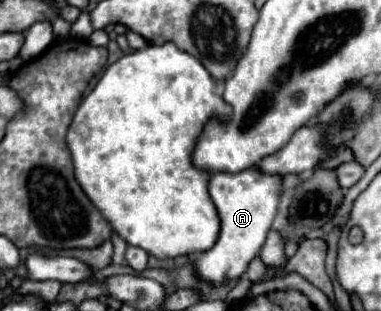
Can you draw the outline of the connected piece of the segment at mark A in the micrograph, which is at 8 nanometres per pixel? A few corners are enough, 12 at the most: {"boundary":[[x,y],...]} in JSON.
{"boundary":[[212,173],[220,235],[198,253],[200,281],[222,287],[258,257],[280,177]]}

